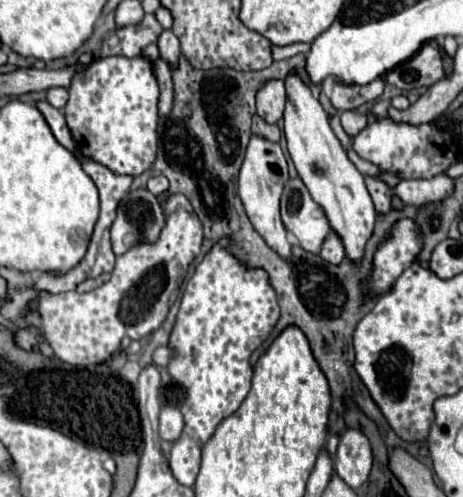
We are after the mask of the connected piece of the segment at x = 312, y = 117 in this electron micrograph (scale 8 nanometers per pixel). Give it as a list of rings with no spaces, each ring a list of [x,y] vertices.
[[[291,75],[285,79],[285,87],[287,87],[287,107],[283,121],[291,159],[313,199],[325,209],[331,229],[339,235],[345,247],[345,257],[353,265],[359,265],[365,257],[365,245],[373,235],[377,217],[371,195],[365,185],[365,177],[349,161],[345,149],[341,147],[339,139],[335,137],[329,125],[329,117],[325,115],[321,103],[311,95],[309,85],[305,85],[297,75]]]

